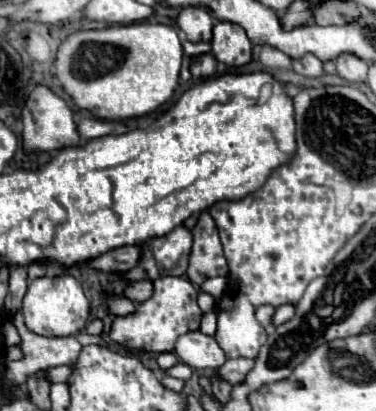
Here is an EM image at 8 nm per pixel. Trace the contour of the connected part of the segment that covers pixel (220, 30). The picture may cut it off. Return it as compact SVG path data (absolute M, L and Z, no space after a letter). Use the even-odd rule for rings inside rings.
M217 22L211 40L213 56L229 68L239 68L251 62L251 42L241 26L231 22Z

